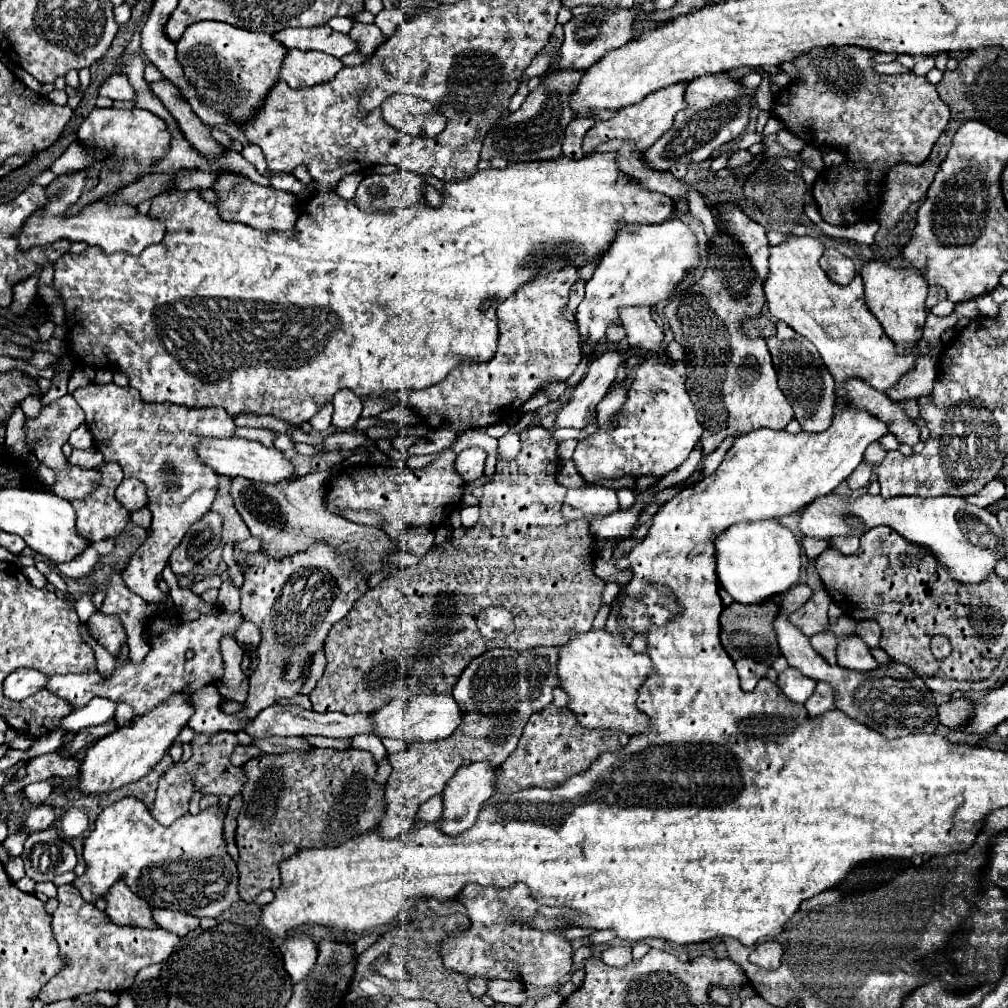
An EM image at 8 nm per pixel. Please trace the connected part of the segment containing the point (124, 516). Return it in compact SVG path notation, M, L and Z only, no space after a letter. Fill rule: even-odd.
M103 462L101 466L97 466L97 472L103 474L103 478L99 480L99 488L95 488L95 492L91 492L91 496L85 496L83 500L71 500L77 516L77 534L89 542L117 538L129 520L129 512L115 500L115 488L123 480L123 470L115 462Z

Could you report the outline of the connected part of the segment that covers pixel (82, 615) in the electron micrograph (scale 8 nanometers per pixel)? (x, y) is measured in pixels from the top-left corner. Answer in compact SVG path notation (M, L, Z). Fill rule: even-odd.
M91 588L89 594L83 596L81 602L77 602L77 606L75 606L75 612L77 612L77 616L79 616L81 622L85 622L87 616L91 616L91 614L95 612L95 608L93 608L93 604L91 604L91 596L93 596L93 588Z

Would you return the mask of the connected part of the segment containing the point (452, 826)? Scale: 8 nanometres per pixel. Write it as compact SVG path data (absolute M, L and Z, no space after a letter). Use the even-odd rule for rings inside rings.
M475 762L455 772L455 776L447 782L443 790L443 806L445 806L443 822L441 822L443 832L449 832L451 836L455 836L473 826L483 802L487 802L495 792L495 772L497 772L497 766L491 766L489 762Z

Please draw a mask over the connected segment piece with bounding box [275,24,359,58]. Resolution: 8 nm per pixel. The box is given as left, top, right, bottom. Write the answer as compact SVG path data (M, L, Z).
M327 24L319 28L285 28L275 34L275 40L285 44L287 48L321 50L335 58L341 58L345 54L359 50L357 42L349 34L337 32Z

